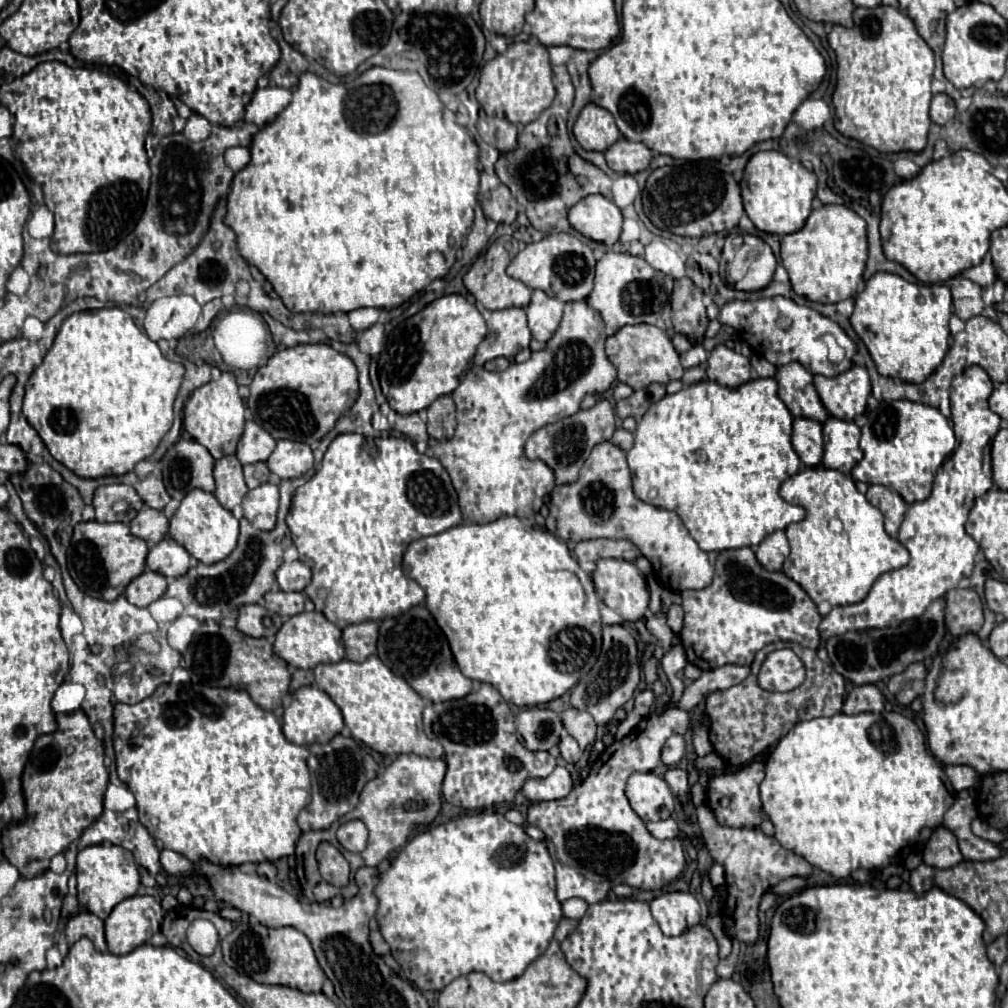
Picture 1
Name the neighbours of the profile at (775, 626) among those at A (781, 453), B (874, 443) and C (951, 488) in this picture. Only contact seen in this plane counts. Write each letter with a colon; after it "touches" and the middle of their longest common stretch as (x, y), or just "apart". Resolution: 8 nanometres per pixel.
A: touches (736, 548)
B: apart
C: touches (818, 630)

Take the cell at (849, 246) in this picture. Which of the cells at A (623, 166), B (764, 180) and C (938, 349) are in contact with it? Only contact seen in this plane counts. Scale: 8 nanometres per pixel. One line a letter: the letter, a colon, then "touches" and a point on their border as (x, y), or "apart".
A: apart
B: touches (799, 228)
C: touches (858, 290)

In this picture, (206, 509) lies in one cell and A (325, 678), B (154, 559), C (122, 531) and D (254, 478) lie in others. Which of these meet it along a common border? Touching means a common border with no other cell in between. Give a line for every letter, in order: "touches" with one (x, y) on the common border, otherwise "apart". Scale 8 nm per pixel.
A: apart
B: touches (181, 545)
C: apart
D: apart

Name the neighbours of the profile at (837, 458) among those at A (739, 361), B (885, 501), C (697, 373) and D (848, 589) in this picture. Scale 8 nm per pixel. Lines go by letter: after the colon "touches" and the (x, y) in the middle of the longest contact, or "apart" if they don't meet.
A: apart
B: apart
C: apart
D: touches (835, 469)

